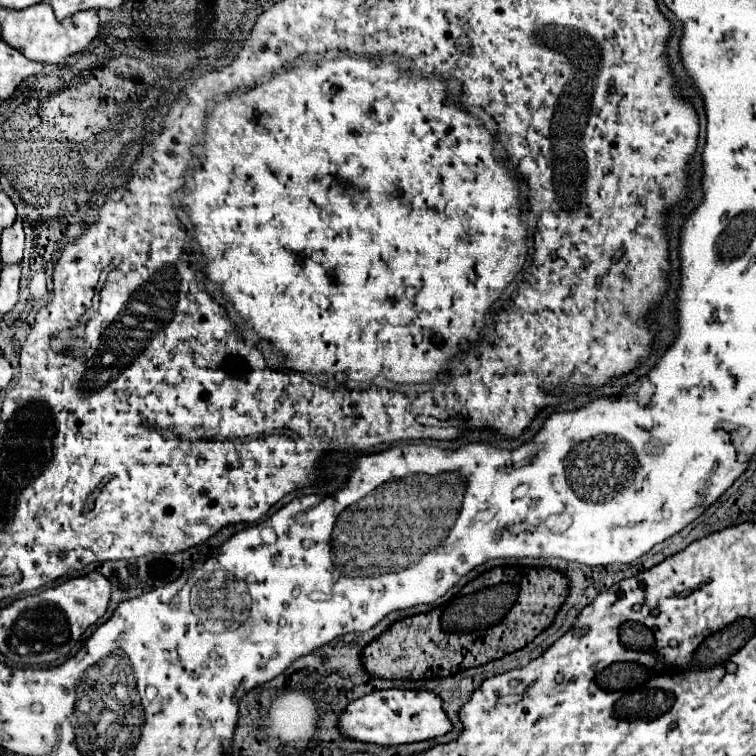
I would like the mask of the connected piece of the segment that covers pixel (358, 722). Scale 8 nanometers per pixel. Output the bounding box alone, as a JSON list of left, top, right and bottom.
[339,690,451,746]

